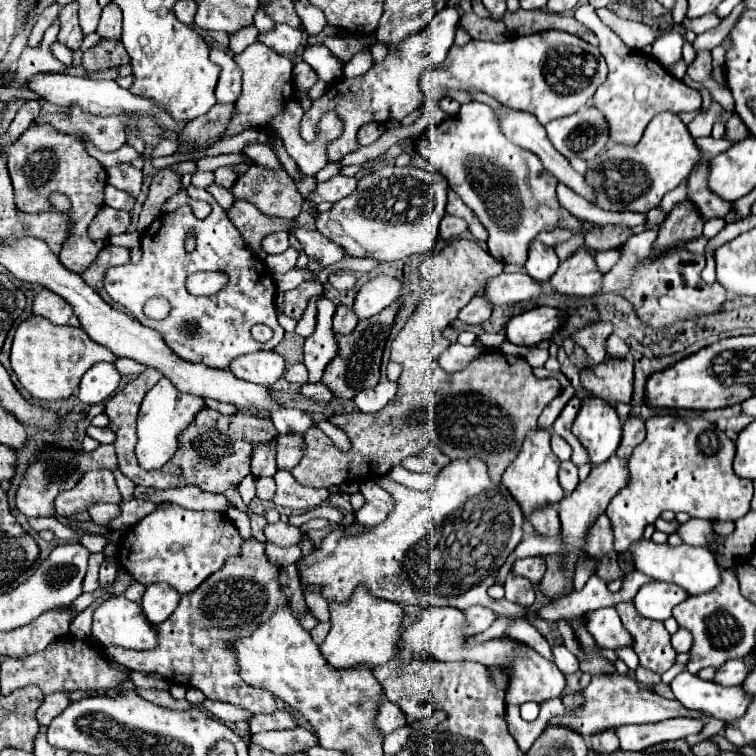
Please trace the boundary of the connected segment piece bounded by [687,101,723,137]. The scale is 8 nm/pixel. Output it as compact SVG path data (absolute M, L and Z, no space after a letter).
M713 101L711 111L709 111L707 115L697 115L697 117L687 125L689 133L691 133L693 137L709 137L709 135L711 135L711 127L713 127L713 123L719 119L719 113L721 113L721 111L723 111L723 107Z

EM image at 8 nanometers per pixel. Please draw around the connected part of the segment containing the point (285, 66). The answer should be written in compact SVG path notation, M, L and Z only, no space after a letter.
M261 43L249 45L243 53L233 55L233 59L243 69L243 93L235 103L235 115L227 127L227 137L241 133L249 127L263 127L265 123L269 123L269 127L277 131L277 135L283 139L283 145L289 149L289 155L297 162L301 171L306 175L317 175L329 163L327 144L341 135L343 121L334 111L328 111L328 125L324 125L324 130L319 134L315 143L305 143L299 137L299 121L303 117L303 109L295 101L293 89L291 89L293 63L287 57L273 53L273 49Z

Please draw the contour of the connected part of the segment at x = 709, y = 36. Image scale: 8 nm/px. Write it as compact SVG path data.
M741 1L717 27L713 27L713 29L697 35L697 39L693 41L693 47L695 47L697 51L699 51L699 49L713 49L713 47L717 47L717 45L727 37L727 33L731 31L731 25L735 25L735 21L741 17L741 13L743 13L745 9L747 9L747 7L745 7L745 1Z

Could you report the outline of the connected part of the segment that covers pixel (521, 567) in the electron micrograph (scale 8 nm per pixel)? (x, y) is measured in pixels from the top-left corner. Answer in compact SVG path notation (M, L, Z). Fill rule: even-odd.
M523 557L523 559L515 559L511 565L511 573L513 575L521 575L525 579L529 579L531 583L539 583L541 577L545 575L545 561L541 557Z

